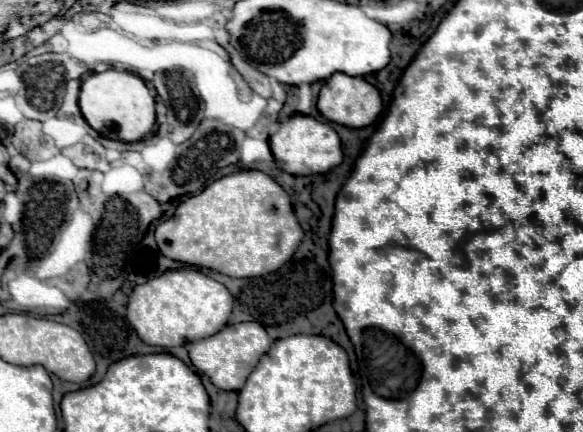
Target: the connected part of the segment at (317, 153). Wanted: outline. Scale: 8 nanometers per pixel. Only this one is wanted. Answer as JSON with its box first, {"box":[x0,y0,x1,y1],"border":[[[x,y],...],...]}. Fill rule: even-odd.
{"box":[270,114,344,176],"border":[[[296,114],[280,124],[280,128],[270,136],[270,150],[280,170],[294,174],[294,176],[324,174],[336,168],[338,164],[342,164],[344,160],[342,142],[336,130],[326,122],[320,122],[312,116],[302,116],[302,114]]]}

